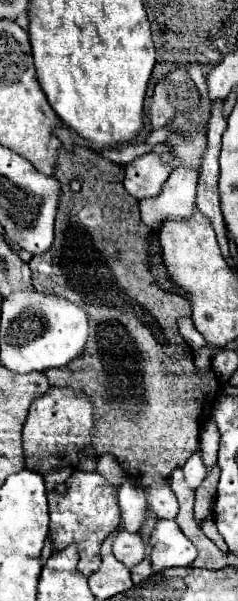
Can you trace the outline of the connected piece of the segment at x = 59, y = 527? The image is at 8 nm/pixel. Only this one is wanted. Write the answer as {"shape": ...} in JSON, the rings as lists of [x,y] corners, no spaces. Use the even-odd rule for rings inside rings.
{"shape":[[[74,470],[72,476],[64,482],[66,492],[56,494],[56,490],[48,492],[50,504],[50,540],[52,550],[64,550],[64,546],[76,544],[80,562],[78,570],[84,576],[90,576],[100,568],[100,546],[108,534],[112,534],[120,522],[118,504],[114,498],[114,488],[106,478],[98,472],[84,472]]]}

